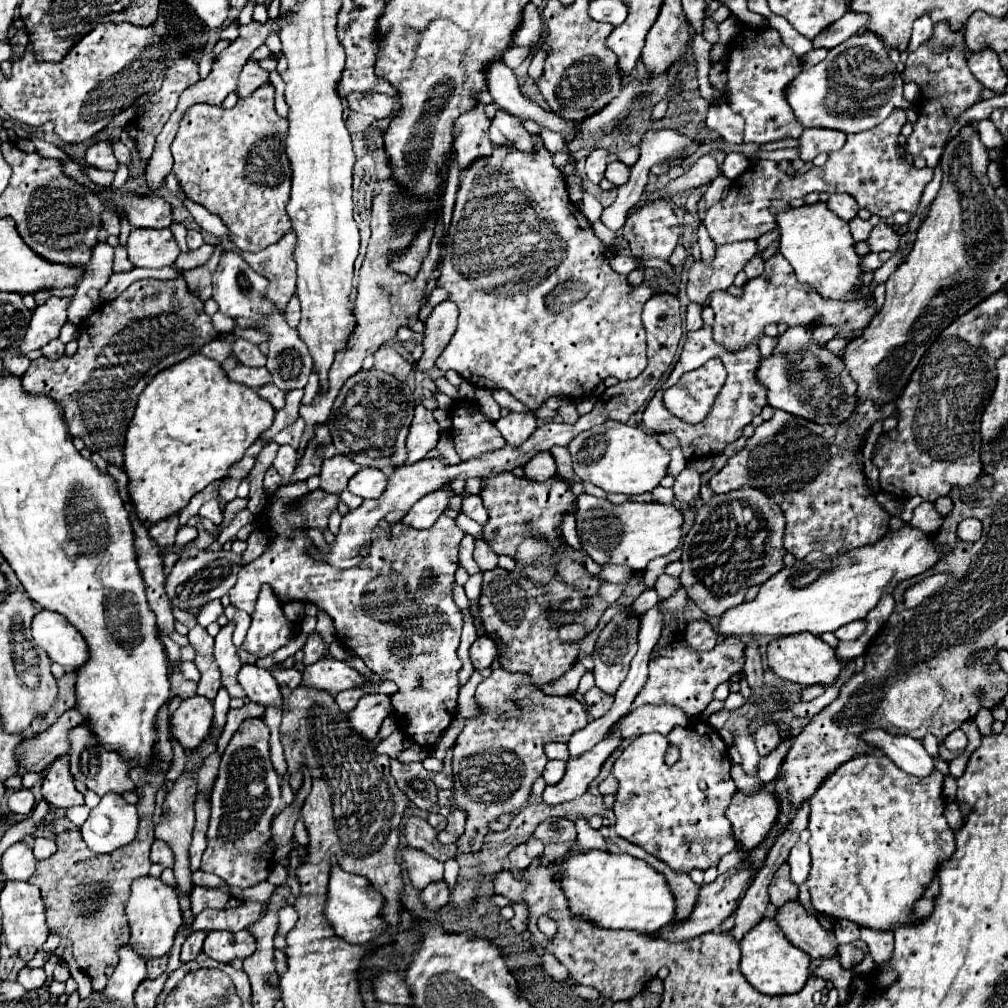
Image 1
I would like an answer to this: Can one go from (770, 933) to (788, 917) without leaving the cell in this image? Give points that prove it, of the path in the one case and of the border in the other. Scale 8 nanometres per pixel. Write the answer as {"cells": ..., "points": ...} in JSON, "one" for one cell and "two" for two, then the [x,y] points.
{"cells":"two","points":[[775,919],[775,923],[778,923],[783,935],[786,935],[787,939],[795,947],[801,948],[807,955],[810,955],[811,969]]}

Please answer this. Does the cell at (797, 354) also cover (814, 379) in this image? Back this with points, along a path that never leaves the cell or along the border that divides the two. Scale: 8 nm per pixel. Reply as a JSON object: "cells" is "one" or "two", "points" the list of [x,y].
{"cells":"one","points":[[803,382]]}

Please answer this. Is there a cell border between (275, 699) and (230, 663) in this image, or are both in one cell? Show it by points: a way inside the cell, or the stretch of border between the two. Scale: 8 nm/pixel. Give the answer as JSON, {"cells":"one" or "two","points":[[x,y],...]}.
{"cells":"two","points":[[243,664],[243,666],[240,668],[240,671],[238,672],[237,679],[240,683],[240,686],[242,686],[243,691],[246,693],[246,697]]}

